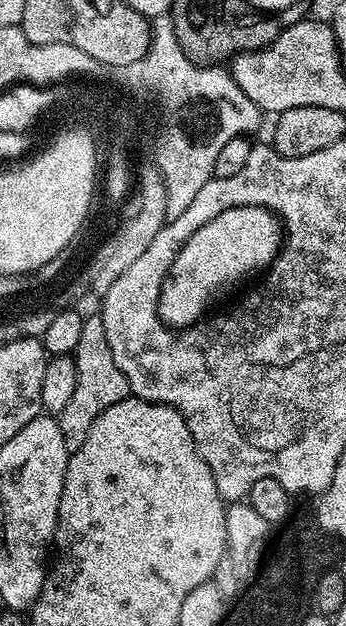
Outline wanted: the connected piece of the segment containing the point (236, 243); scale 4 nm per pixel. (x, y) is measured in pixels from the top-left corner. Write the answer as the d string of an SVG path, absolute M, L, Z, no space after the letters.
M251 205L222 211L222 215L210 219L210 223L198 227L198 231L194 231L194 235L190 235L190 239L186 239L186 243L178 251L172 264L172 272L164 278L164 285L160 289L160 302L156 309L161 321L177 331L195 325L209 312L207 309L227 291L228 285L238 284L255 269L267 270L279 254L281 244L282 222L272 210Z

